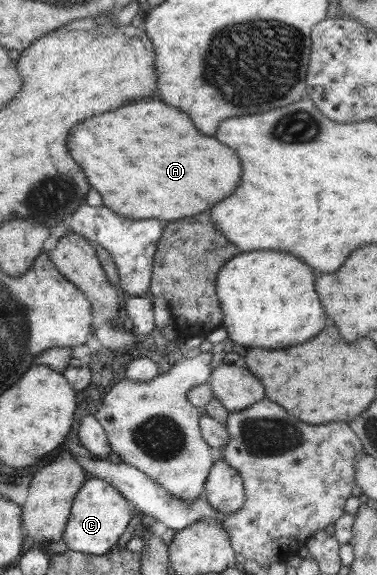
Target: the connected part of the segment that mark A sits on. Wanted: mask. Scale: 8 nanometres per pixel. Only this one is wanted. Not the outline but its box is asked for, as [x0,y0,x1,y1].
[67,98,241,222]

